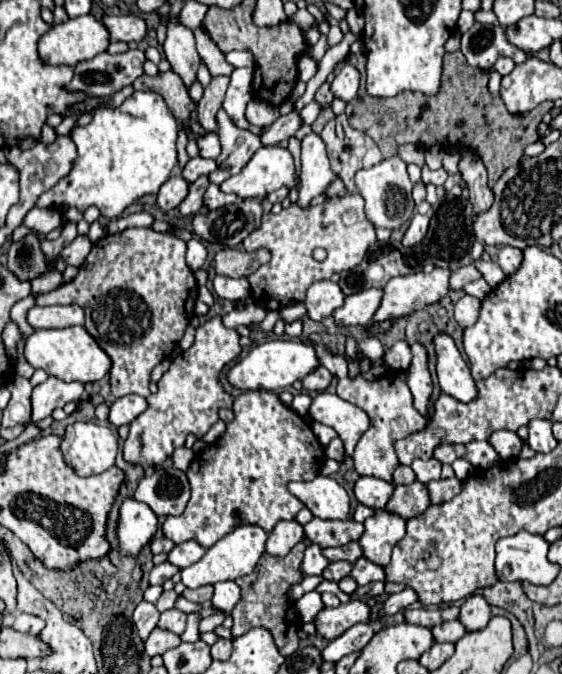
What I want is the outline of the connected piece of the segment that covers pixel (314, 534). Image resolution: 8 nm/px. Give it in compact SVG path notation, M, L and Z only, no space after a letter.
M312 518L304 526L306 538L318 544L320 548L328 546L344 546L352 540L358 540L364 532L364 526L356 520L322 520L322 518Z

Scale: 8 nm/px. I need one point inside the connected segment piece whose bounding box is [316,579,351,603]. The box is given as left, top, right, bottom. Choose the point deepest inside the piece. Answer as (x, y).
(325, 586)

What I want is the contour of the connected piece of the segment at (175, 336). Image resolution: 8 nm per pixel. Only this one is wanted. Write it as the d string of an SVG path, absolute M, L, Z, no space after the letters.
M128 228L120 234L104 236L98 240L90 254L86 256L84 264L80 266L78 276L62 284L60 288L36 296L38 306L56 306L56 304L78 304L84 314L86 322L84 328L88 334L98 342L98 346L110 356L112 368L110 368L110 386L112 394L116 398L128 396L128 394L138 394L146 398L150 394L148 384L150 384L150 372L154 370L156 364L164 360L164 352L172 352L174 346L180 342L186 326L190 324L188 312L186 312L186 302L198 292L196 280L192 270L188 268L186 260L186 242L170 236L170 234L160 234L154 232L152 228Z

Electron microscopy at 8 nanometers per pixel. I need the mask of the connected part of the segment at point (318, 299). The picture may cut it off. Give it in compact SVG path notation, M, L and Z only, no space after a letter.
M318 280L308 288L304 306L312 320L324 320L332 316L336 308L344 304L344 294L340 286L332 280Z

